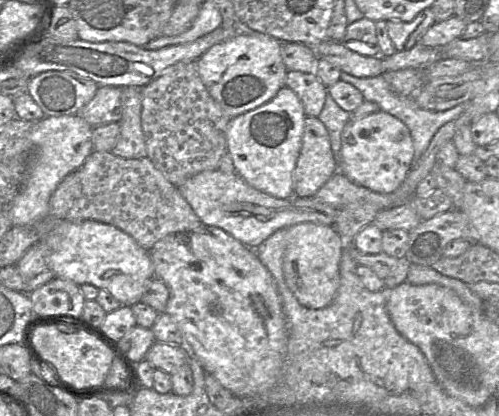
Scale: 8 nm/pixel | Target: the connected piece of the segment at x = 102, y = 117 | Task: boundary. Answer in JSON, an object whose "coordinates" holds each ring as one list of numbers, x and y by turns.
{"coordinates":[[99,86,94,97,77,113,93,128,119,122,123,113,121,88]]}

